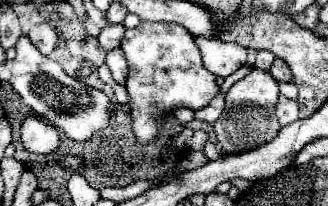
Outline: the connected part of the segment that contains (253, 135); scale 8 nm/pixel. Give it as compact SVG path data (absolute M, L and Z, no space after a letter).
M253 69L247 77L237 81L225 95L225 111L215 121L217 143L223 153L241 153L241 149L255 149L269 143L281 129L275 117L279 87L267 71Z

